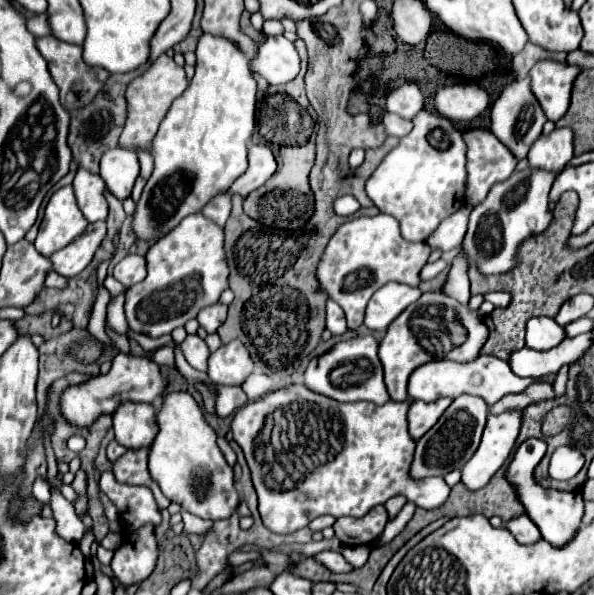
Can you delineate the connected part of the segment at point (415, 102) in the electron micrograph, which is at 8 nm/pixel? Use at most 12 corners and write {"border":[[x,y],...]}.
{"border":[[406,82],[386,96],[386,110],[406,120],[424,108],[416,84]]}

